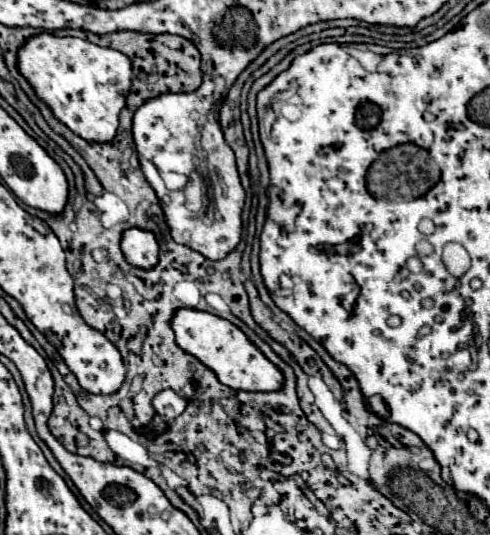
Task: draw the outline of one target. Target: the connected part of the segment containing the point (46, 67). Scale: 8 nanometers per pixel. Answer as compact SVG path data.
M40 33L28 37L16 53L18 71L36 91L52 115L70 131L92 143L110 143L118 129L118 115L132 81L132 63L120 51L98 47L86 39L56 37L54 33Z

